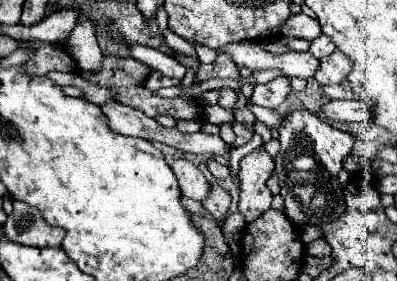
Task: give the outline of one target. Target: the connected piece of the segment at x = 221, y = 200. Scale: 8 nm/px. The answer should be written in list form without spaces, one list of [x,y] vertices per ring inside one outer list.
[[[211,185],[211,193],[209,193],[209,197],[205,199],[203,207],[205,207],[219,223],[223,223],[227,211],[229,211],[229,203],[231,203],[231,195],[229,195],[223,187]]]

